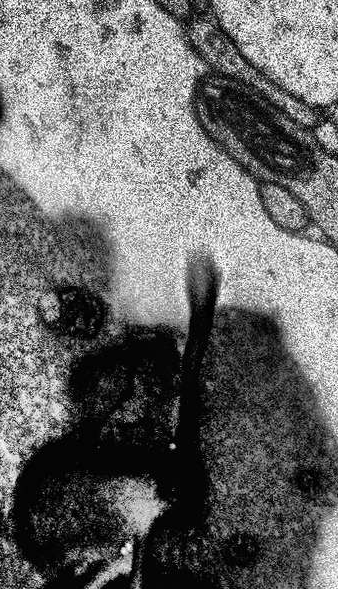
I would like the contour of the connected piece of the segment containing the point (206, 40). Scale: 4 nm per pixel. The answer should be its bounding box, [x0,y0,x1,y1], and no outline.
[187,17,318,128]

